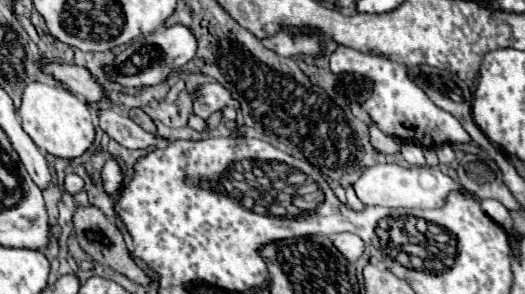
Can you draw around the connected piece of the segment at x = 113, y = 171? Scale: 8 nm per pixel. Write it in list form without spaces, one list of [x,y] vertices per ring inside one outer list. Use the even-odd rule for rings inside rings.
[[[110,158],[106,164],[104,164],[104,170],[102,170],[102,182],[104,182],[104,188],[108,194],[116,196],[118,190],[120,190],[120,182],[122,182],[122,172],[120,172],[120,166],[114,158]]]

